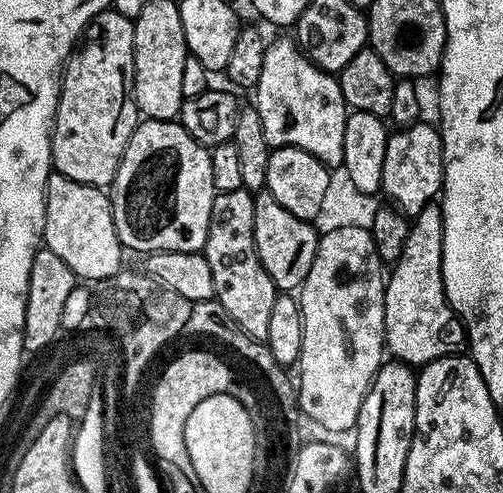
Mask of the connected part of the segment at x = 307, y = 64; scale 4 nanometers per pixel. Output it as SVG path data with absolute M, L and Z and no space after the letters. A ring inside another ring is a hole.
M294 39L275 40L266 45L260 80L253 87L253 107L261 114L261 126L265 126L265 138L272 148L300 148L313 154L328 169L342 165L345 154L345 122L349 109L341 94L338 79L332 73L318 68L300 49Z

